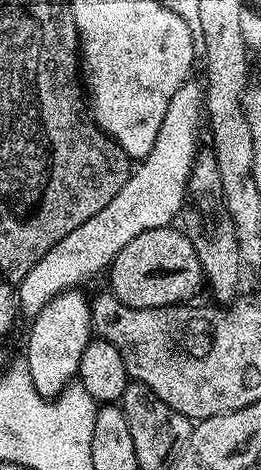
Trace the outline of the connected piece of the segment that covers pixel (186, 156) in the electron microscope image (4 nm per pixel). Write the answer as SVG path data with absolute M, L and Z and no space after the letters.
M188 79L184 85L177 87L173 99L169 99L169 111L165 111L165 119L161 119L161 131L157 131L157 143L153 143L153 151L149 151L149 155L142 158L132 168L131 176L127 178L125 187L121 187L121 191L117 191L117 195L113 199L109 199L109 203L105 203L105 207L101 207L101 211L97 211L97 215L93 215L93 219L85 219L85 223L81 223L81 227L77 227L77 231L69 231L69 235L65 235L65 239L61 239L61 243L49 247L49 251L45 251L45 255L41 255L41 259L33 267L33 271L29 271L29 275L25 275L25 279L18 282L17 305L22 312L24 309L28 315L37 314L55 297L83 287L79 285L93 280L102 269L104 272L117 255L117 251L121 251L121 247L125 247L125 243L137 239L137 235L141 235L141 231L171 225L174 217L178 213L180 216L184 212L185 202L188 200L187 185L190 183L191 171L201 149L199 128L202 125L204 128L205 89L200 82L198 85L195 79Z

